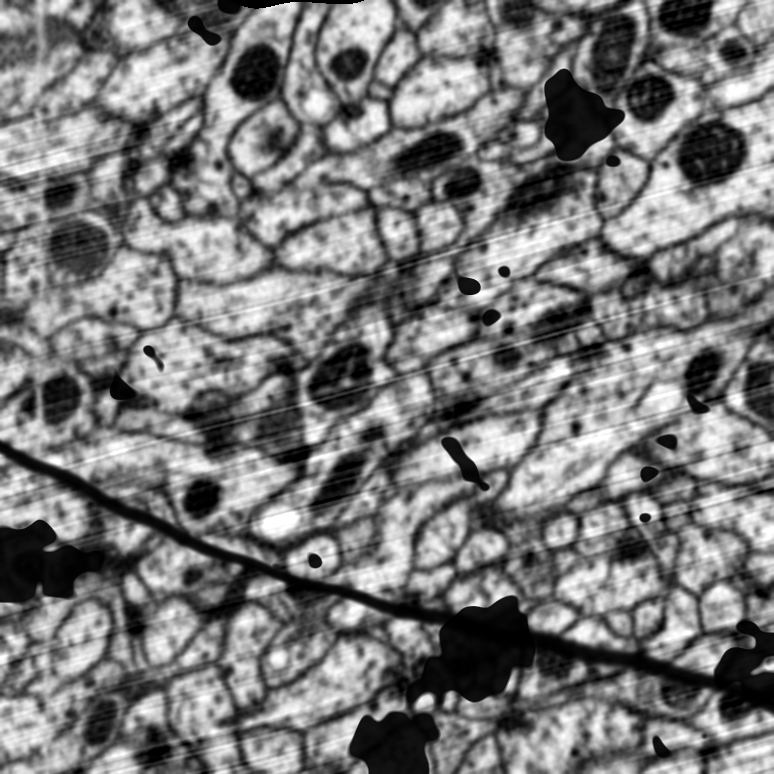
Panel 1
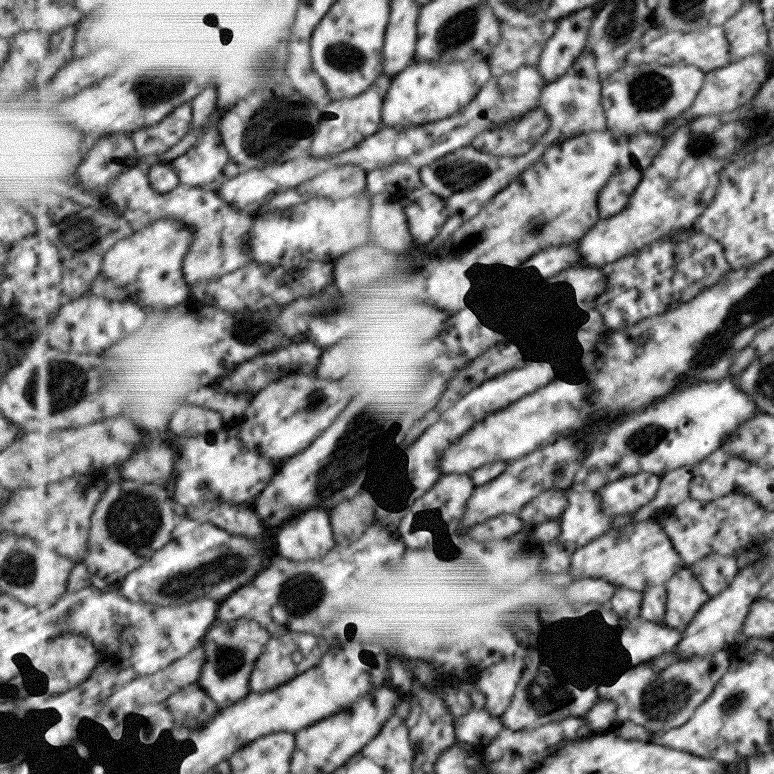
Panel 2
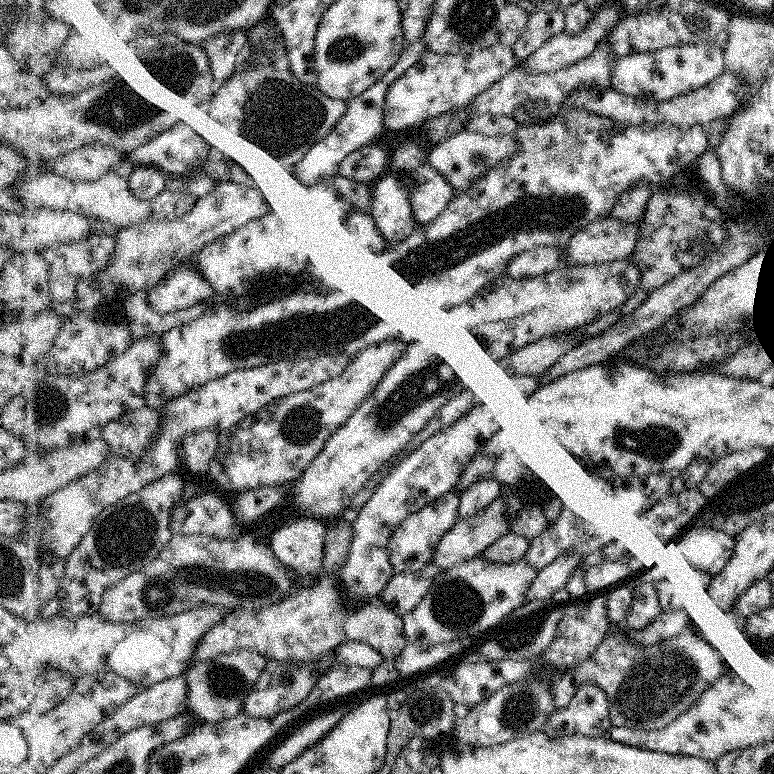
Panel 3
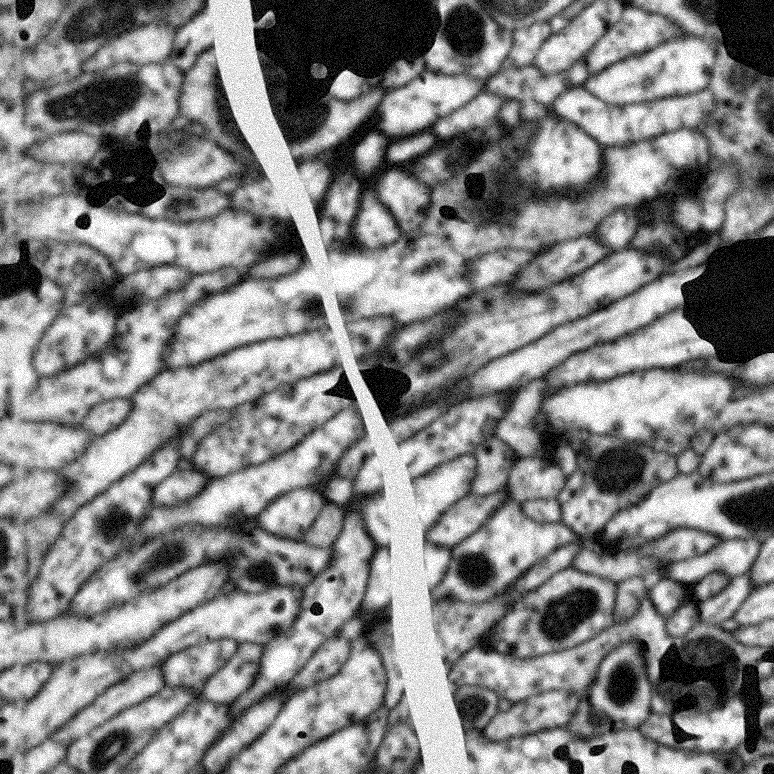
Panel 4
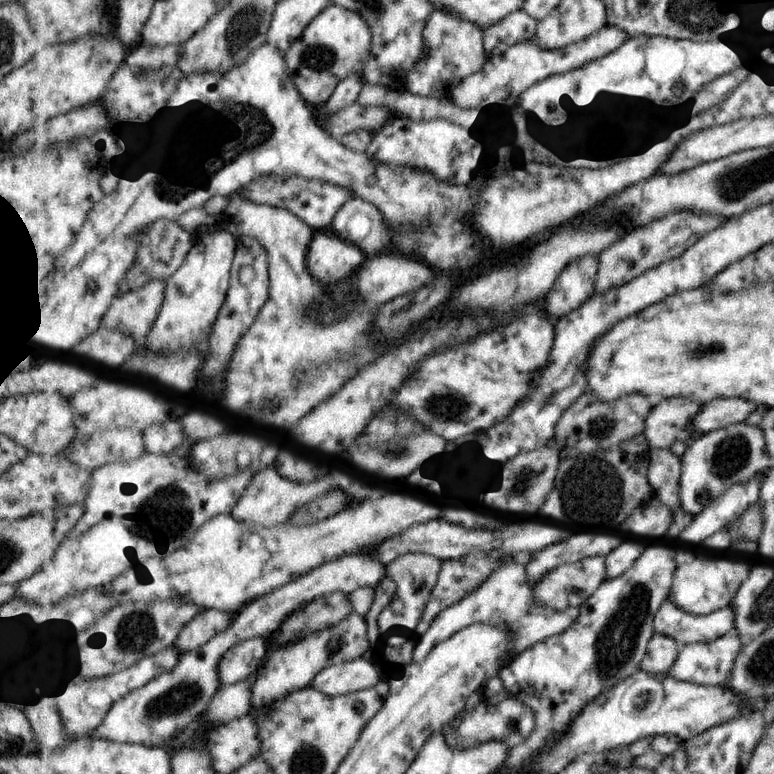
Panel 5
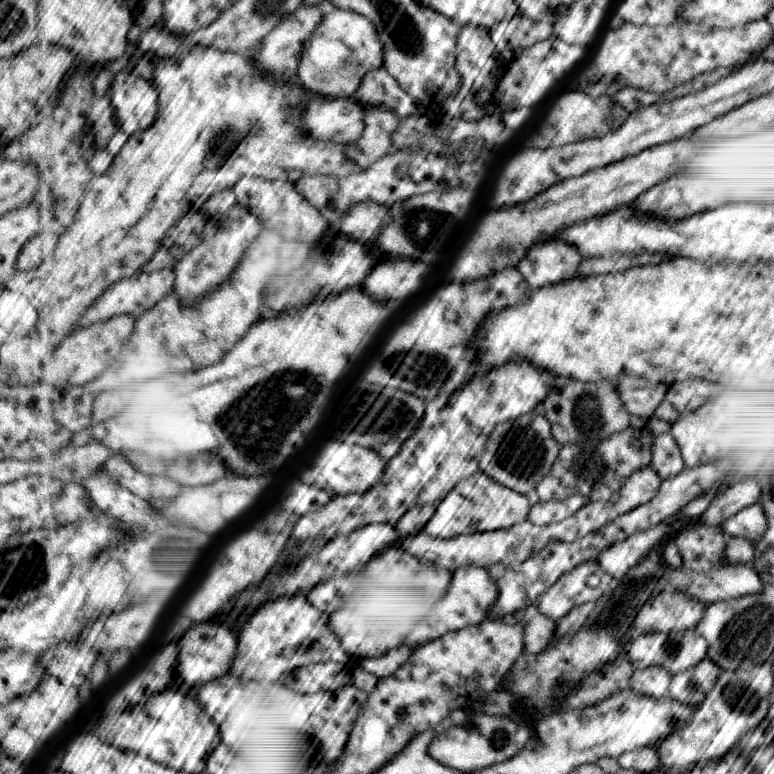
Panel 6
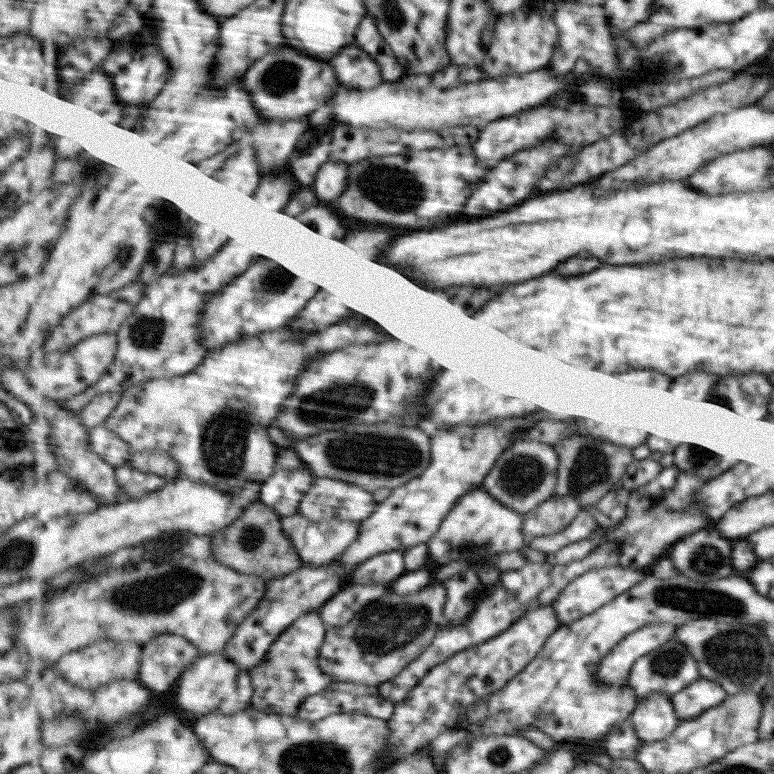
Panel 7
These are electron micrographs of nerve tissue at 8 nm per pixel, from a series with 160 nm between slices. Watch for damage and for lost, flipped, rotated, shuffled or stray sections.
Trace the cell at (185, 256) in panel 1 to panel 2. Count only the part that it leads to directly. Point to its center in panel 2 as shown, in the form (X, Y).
(221, 243)

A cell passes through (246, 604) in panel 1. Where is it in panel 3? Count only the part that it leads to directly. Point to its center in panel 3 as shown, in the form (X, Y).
(219, 687)

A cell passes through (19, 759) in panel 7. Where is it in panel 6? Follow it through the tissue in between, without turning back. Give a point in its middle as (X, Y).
(29, 729)

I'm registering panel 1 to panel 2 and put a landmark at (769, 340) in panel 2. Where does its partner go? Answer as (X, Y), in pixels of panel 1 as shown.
(766, 349)

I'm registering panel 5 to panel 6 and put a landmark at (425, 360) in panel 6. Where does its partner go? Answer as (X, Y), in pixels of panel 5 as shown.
(439, 401)

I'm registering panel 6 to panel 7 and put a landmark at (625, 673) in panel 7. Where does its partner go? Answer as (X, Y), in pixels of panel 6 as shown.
(622, 662)

